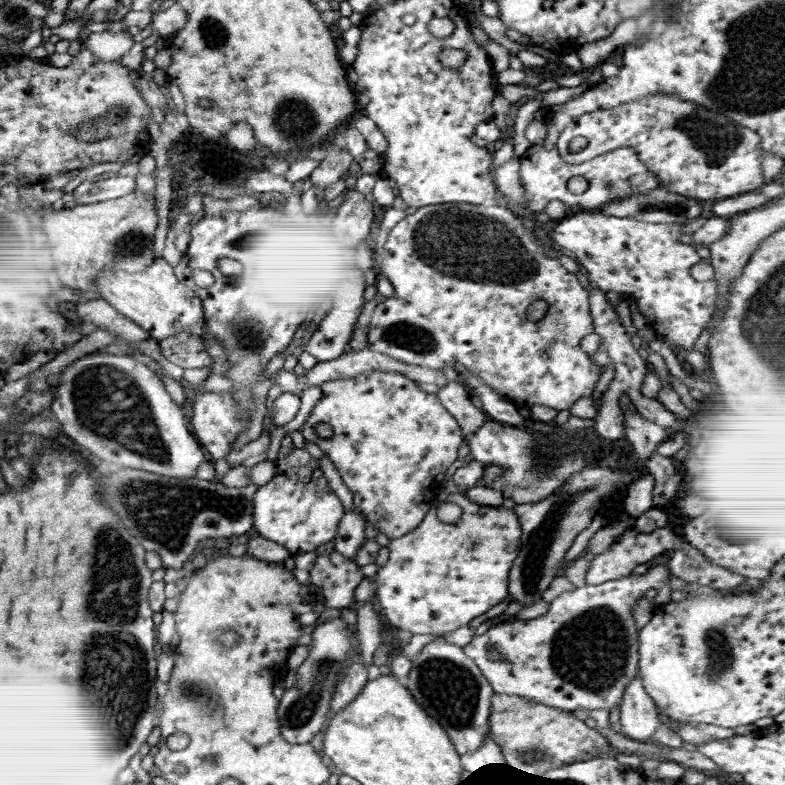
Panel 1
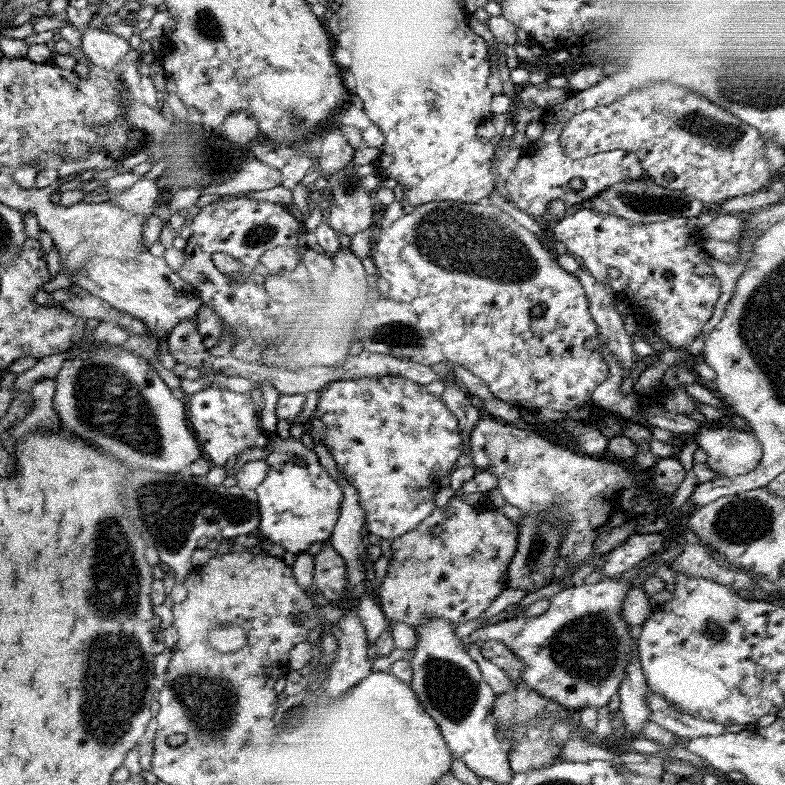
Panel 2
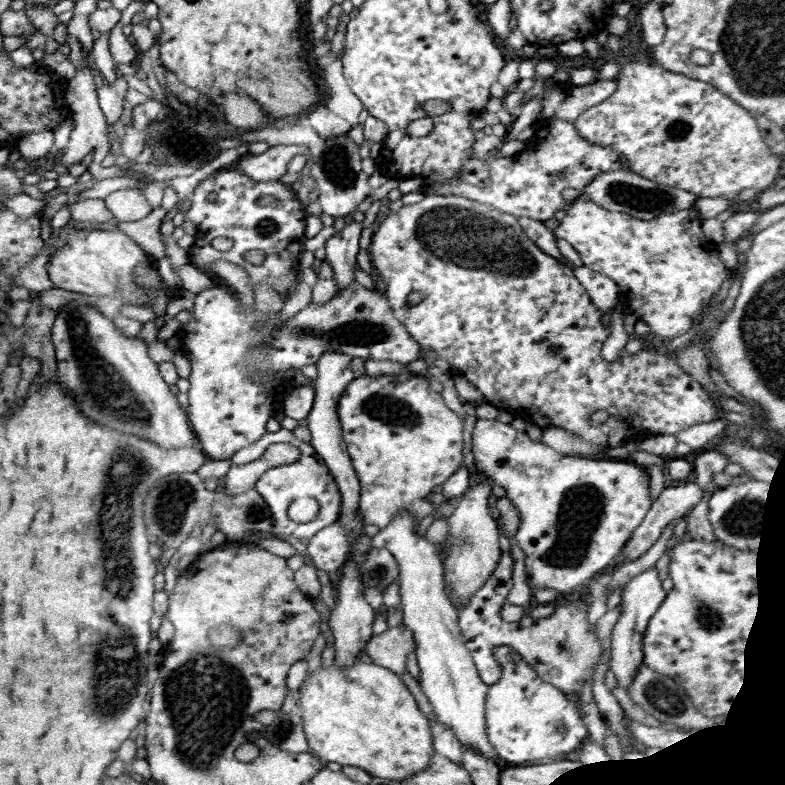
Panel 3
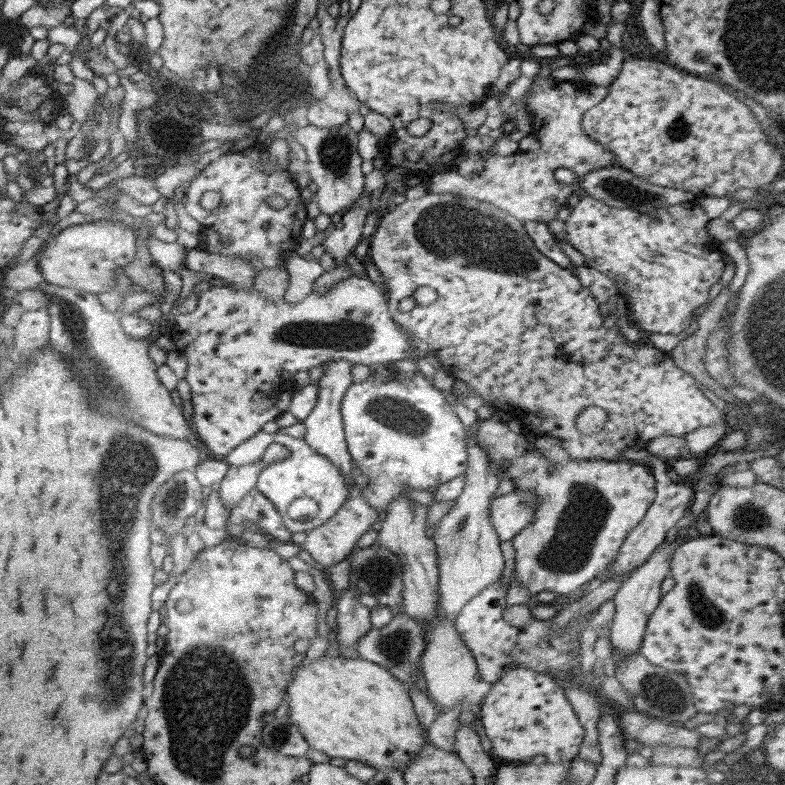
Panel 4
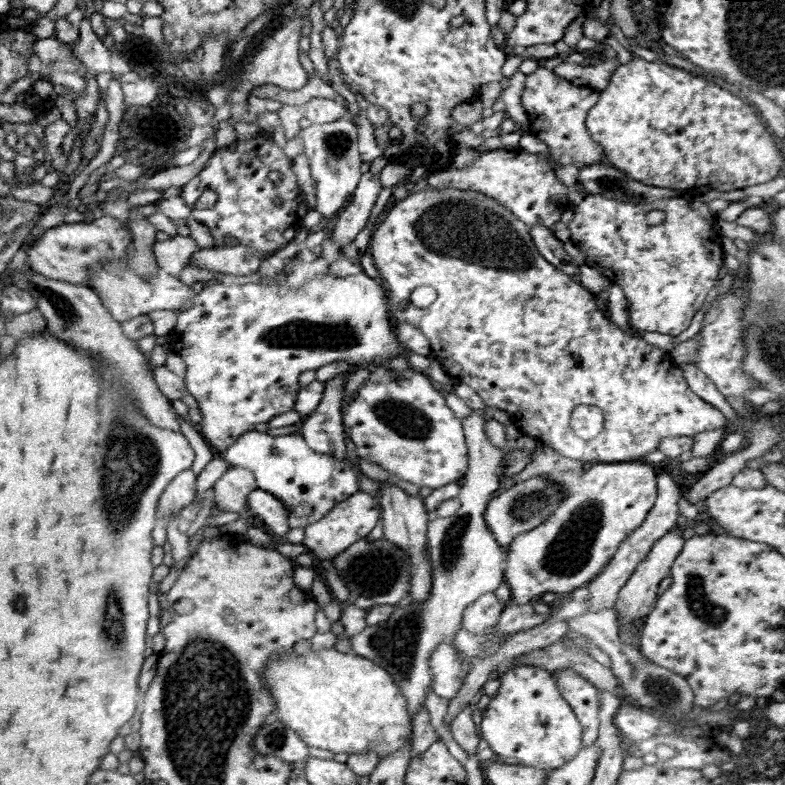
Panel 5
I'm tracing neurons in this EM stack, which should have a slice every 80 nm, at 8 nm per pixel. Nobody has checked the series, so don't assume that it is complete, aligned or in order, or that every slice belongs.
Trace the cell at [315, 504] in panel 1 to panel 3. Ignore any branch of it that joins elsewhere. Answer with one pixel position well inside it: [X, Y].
[308, 477]

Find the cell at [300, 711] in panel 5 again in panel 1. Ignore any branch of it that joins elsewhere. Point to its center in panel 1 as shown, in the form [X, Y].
[384, 739]

